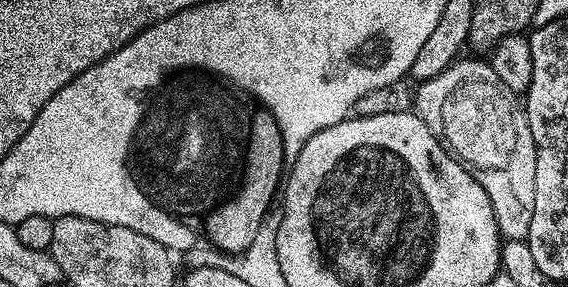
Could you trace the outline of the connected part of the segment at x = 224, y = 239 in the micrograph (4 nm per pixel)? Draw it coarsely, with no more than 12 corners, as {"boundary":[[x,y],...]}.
{"boundary":[[274,114],[249,120],[245,188],[208,214],[206,239],[239,254],[270,211],[285,168]]}

